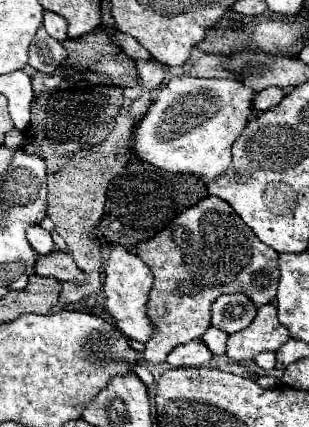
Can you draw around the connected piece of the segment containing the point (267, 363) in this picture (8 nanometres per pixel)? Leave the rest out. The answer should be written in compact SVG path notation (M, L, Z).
M272 351L259 353L255 358L256 365L262 367L264 371L272 371L276 367L276 354Z

